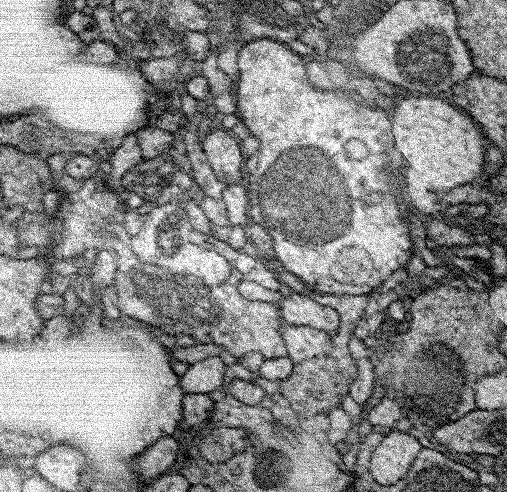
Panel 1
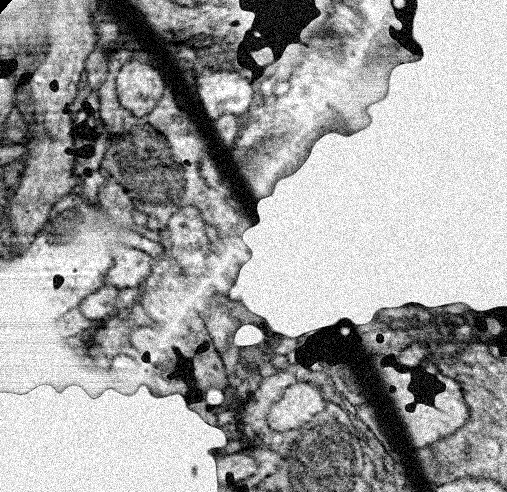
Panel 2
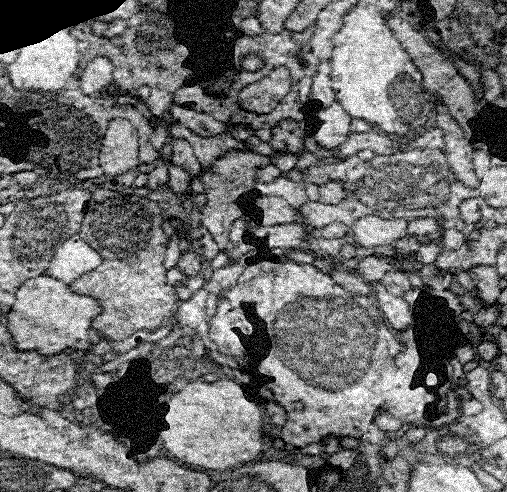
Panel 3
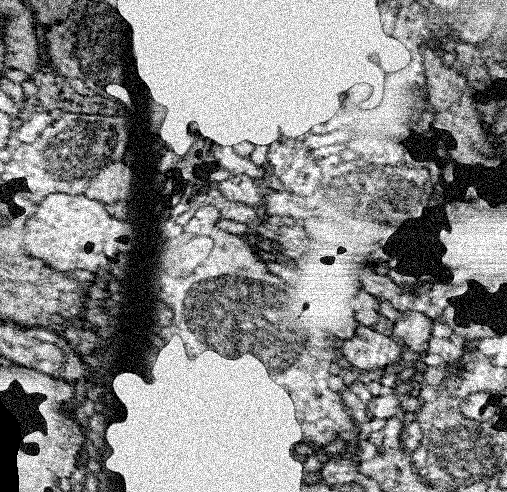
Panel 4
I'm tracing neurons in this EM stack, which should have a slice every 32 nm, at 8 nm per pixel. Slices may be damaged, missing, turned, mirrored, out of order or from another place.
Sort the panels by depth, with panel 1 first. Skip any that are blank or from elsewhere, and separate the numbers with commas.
1, 3, 4, 2

